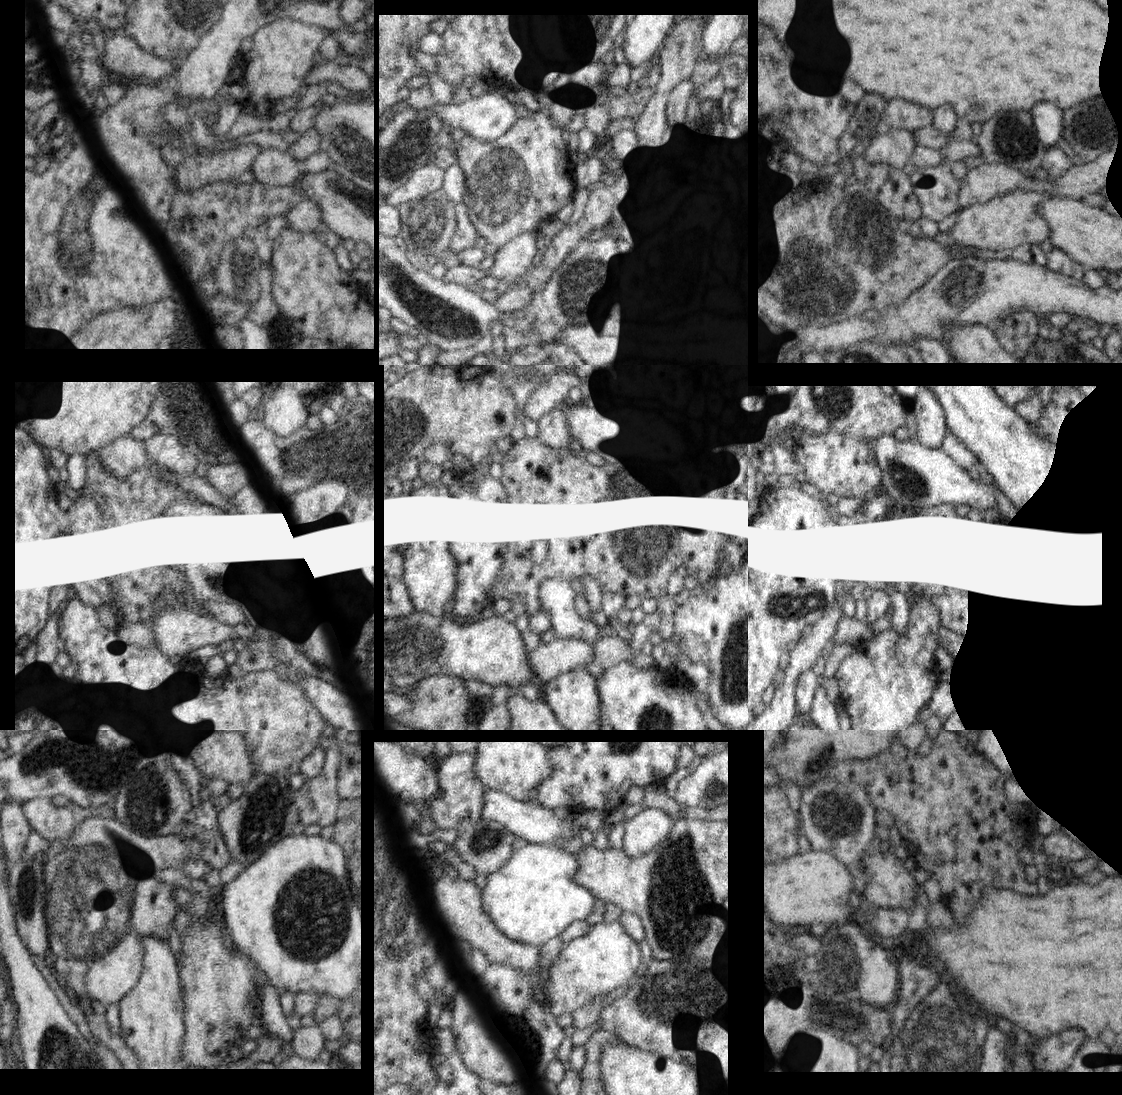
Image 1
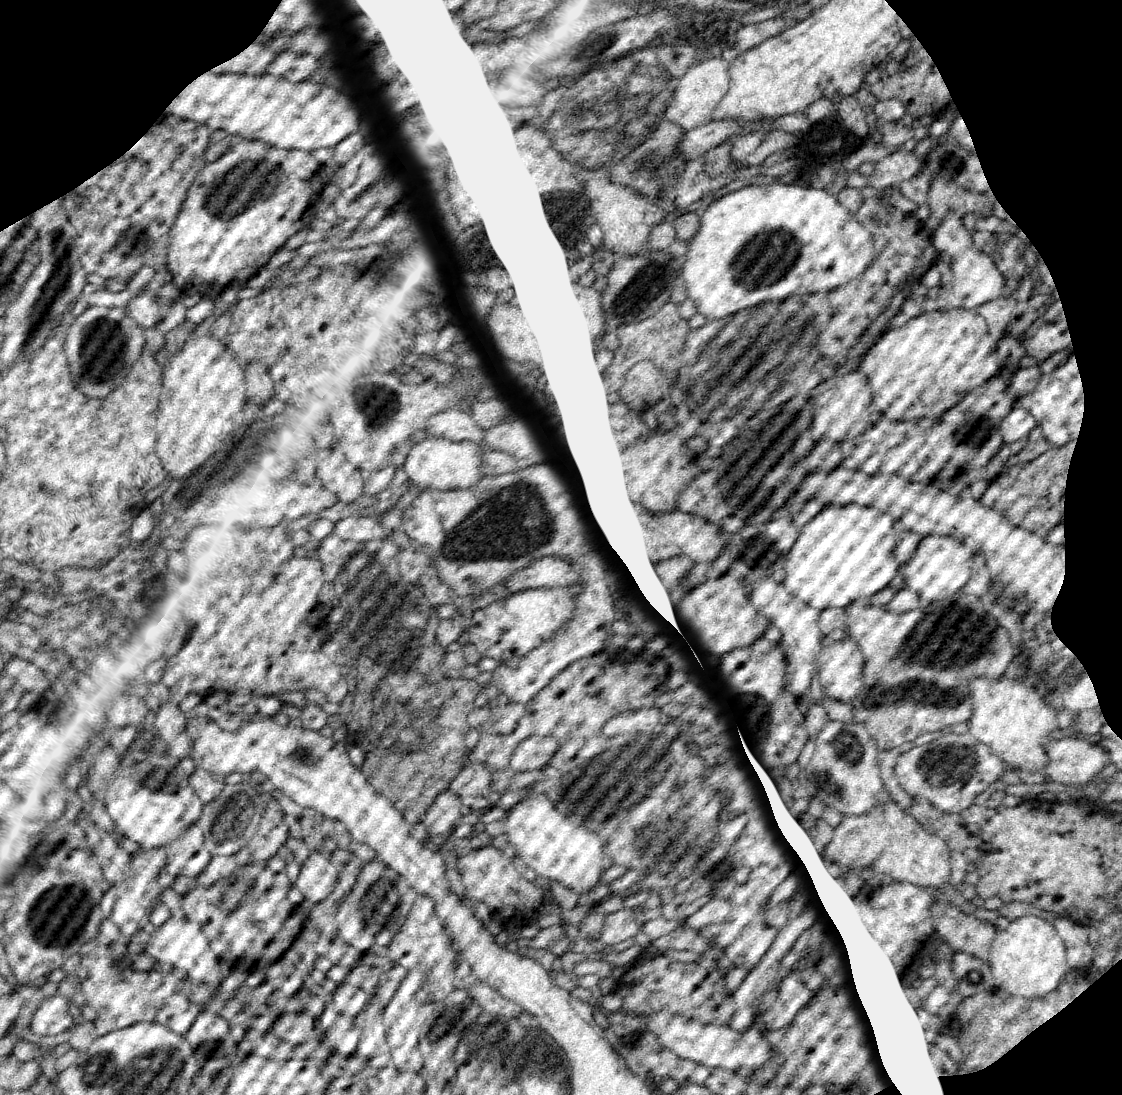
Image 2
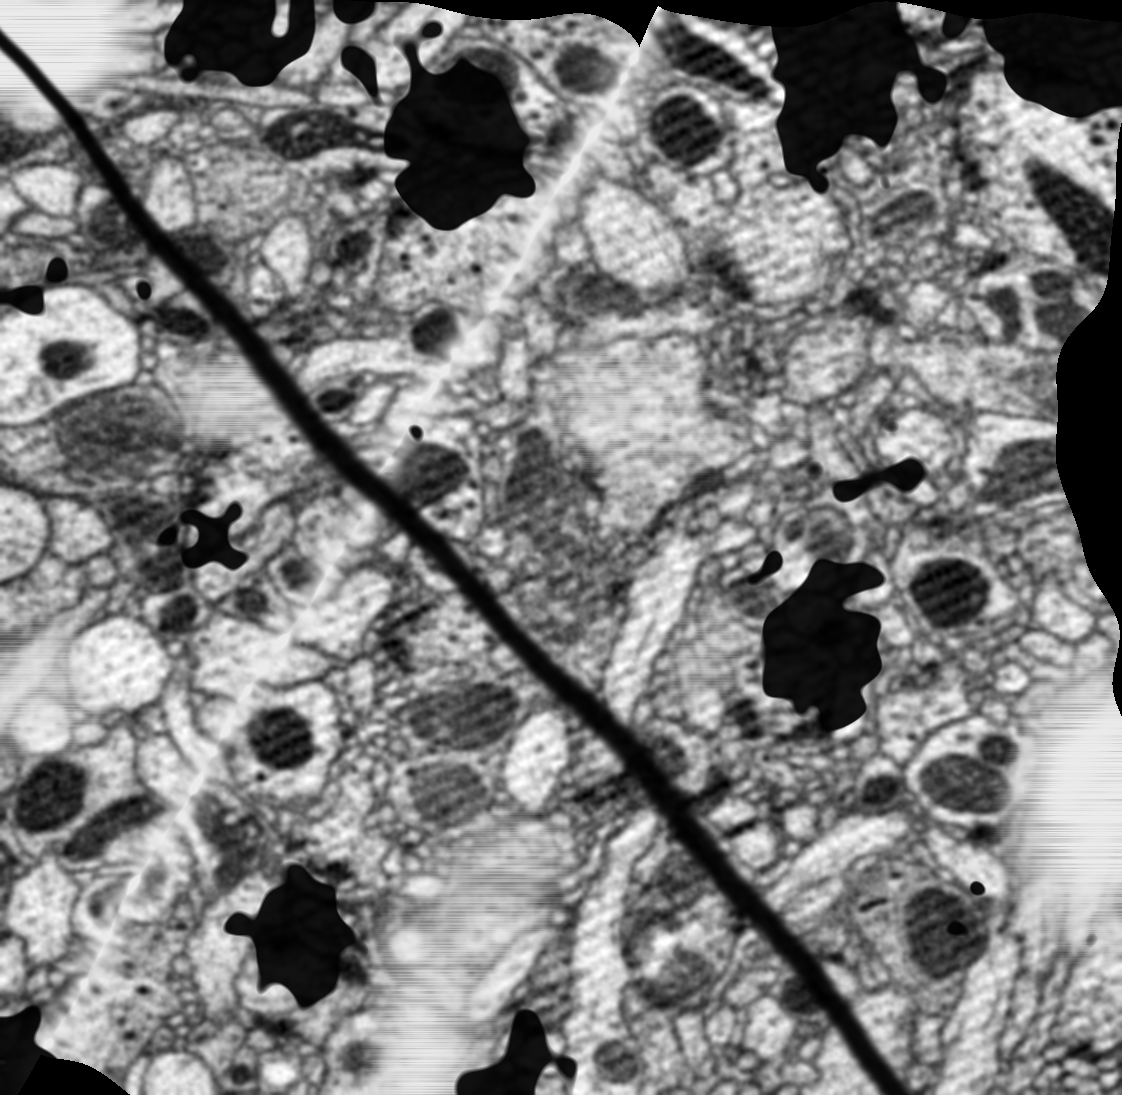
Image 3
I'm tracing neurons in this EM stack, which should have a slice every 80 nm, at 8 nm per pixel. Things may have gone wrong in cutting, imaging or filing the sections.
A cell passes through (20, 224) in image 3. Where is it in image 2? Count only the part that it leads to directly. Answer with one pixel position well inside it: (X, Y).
(696, 142)

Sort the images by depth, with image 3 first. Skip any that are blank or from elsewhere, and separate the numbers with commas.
3, 2, 1

